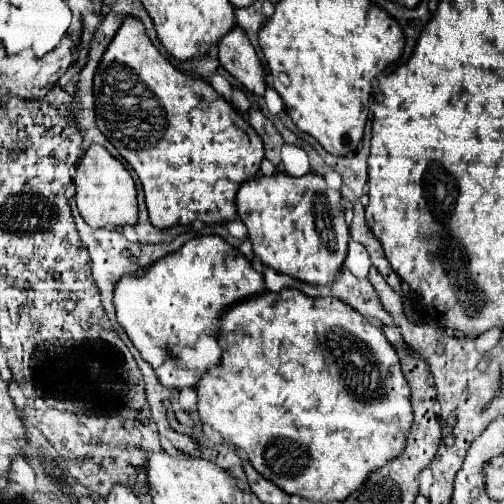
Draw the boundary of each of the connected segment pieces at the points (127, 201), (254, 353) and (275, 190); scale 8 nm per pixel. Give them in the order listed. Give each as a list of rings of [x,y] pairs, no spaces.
[[[91,145],[77,163],[75,175],[75,203],[87,225],[99,227],[125,227],[137,223],[137,193],[135,181],[121,161],[117,161],[105,147]]]
[[[289,287],[281,289],[279,293],[267,291],[263,295],[241,301],[223,313],[223,317],[219,321],[219,345],[223,349],[221,365],[207,371],[197,385],[199,419],[205,427],[211,427],[215,433],[219,433],[223,441],[245,451],[251,465],[255,467],[255,471],[261,473],[271,483],[275,483],[287,495],[297,495],[297,497],[313,501],[313,503],[343,501],[353,491],[357,491],[373,471],[377,471],[379,467],[383,467],[391,459],[397,459],[403,453],[405,441],[409,435],[409,427],[413,423],[413,411],[411,411],[409,383],[401,371],[397,351],[389,345],[387,337],[381,335],[379,327],[371,325],[361,313],[357,313],[343,301],[339,301],[335,297],[313,299],[313,297],[307,297],[303,291],[289,289]]]
[[[313,173],[305,177],[257,175],[239,189],[237,213],[247,225],[253,253],[265,267],[311,285],[331,285],[337,279],[347,255],[349,229],[343,217],[341,193],[329,189],[323,177]]]

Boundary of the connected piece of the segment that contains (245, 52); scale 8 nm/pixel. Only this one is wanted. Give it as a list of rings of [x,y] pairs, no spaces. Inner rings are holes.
[[[241,27],[231,29],[217,47],[217,59],[247,91],[265,95],[267,83],[261,61]]]

